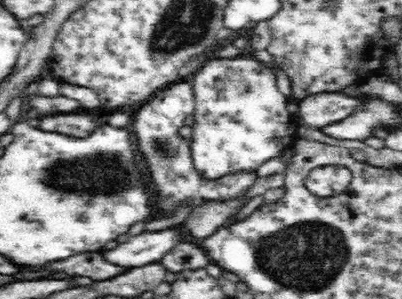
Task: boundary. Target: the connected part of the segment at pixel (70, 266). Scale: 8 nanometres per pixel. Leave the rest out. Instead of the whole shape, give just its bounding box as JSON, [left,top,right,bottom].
[48,252,128,280]

